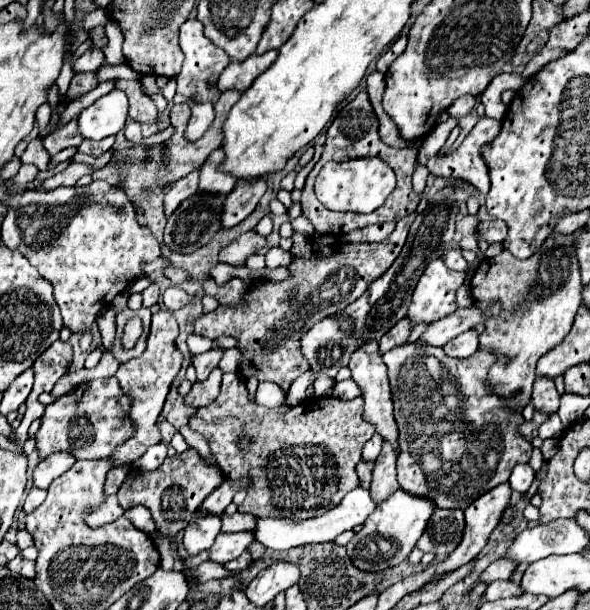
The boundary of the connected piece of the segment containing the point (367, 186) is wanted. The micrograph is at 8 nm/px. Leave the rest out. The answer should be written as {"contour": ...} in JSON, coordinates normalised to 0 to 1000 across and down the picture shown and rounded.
{"contour":[[[608,257],[581,267],[554,267],[534,293],[537,326],[561,346],[608,346],[629,349],[669,310],[669,280],[642,257]]]}

